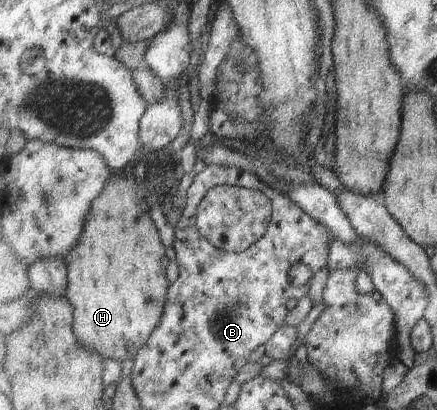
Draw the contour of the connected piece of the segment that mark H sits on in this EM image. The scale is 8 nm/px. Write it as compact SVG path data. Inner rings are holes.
M114 173L102 198L94 202L86 218L86 230L82 232L78 246L70 250L64 259L67 263L68 288L67 299L73 306L74 318L73 331L81 345L89 349L98 350L104 358L124 362L135 357L158 328L164 314L167 298L169 296L169 278L166 258L166 247L160 240L158 228L150 218L150 208L146 206L144 198L138 196L139 186L136 186L136 176L127 176L124 173Z

